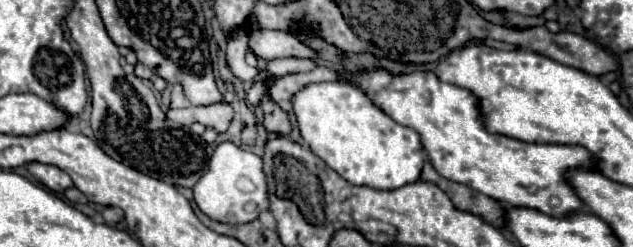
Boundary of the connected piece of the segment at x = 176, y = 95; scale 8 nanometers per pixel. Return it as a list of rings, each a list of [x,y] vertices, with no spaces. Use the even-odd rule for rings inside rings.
[[[173,84],[173,90],[171,90],[171,108],[187,108],[187,106],[191,106],[191,104],[189,104],[189,100],[183,94],[183,86],[181,84]]]

